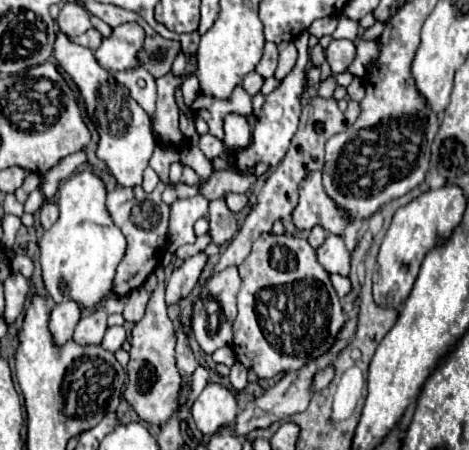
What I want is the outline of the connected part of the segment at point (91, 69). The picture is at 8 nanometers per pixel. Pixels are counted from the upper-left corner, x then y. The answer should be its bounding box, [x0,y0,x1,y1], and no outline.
[55,33,155,187]

